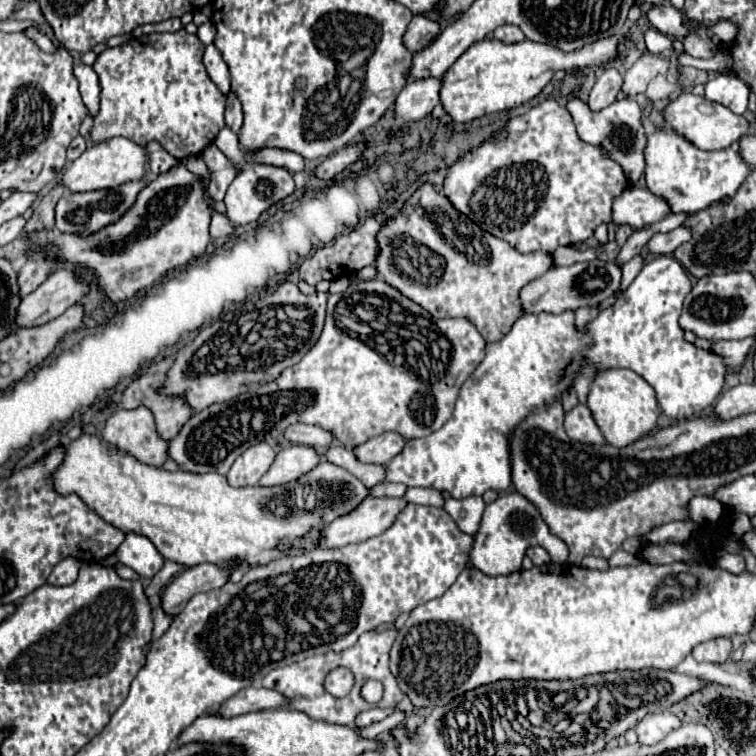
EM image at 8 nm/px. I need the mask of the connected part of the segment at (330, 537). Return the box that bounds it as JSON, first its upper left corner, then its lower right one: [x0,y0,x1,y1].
[319,498,405,548]

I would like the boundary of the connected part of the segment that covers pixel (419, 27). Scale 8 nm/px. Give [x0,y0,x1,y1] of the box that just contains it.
[403,16,439,52]

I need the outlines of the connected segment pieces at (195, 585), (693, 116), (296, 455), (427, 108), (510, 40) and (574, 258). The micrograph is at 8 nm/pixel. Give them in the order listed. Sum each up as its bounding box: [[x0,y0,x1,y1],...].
[[163,564,235,616],[663,92,749,150],[259,444,321,486],[395,78,441,124],[493,24,525,44],[552,246,597,266]]

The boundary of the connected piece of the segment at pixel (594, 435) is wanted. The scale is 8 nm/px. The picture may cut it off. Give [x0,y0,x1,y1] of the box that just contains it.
[565,404,605,444]

